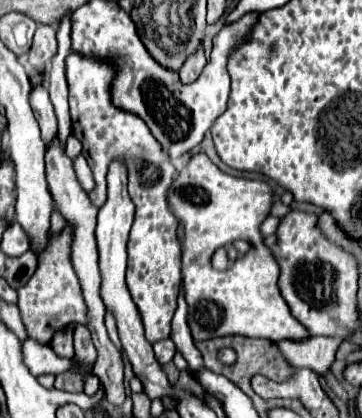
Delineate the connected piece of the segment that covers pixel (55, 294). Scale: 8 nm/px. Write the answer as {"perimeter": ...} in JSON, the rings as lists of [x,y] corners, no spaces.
{"perimeter":[[[66,223],[66,227],[58,235],[50,235],[48,245],[38,255],[36,273],[24,287],[18,289],[18,307],[22,321],[28,329],[28,335],[40,343],[50,343],[54,333],[66,327],[68,323],[82,323],[82,325],[88,323],[88,307],[70,261],[70,245],[72,245],[72,225]]]}

